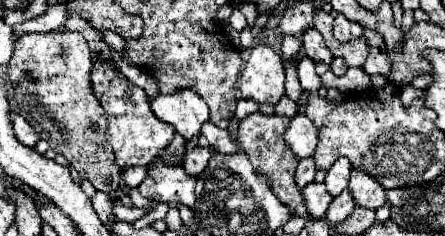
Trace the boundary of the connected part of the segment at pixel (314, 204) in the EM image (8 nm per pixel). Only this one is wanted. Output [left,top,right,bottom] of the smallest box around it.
[302,182,332,220]

